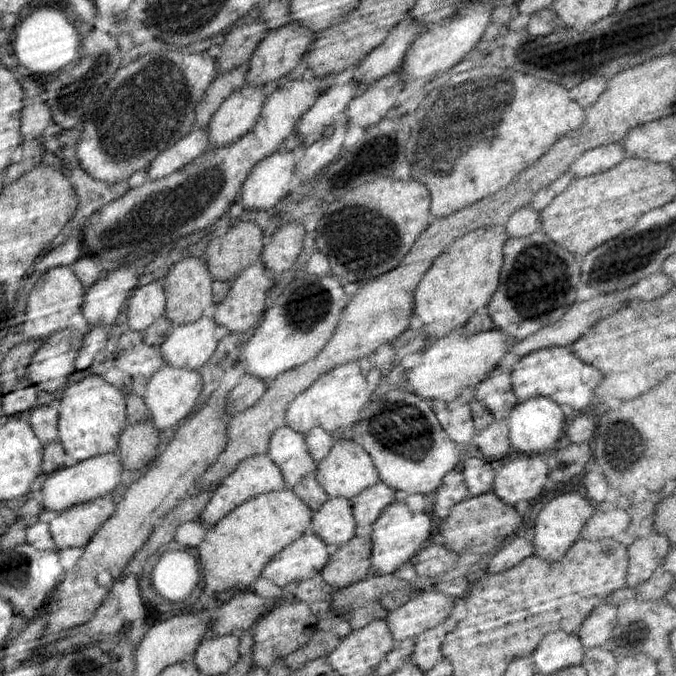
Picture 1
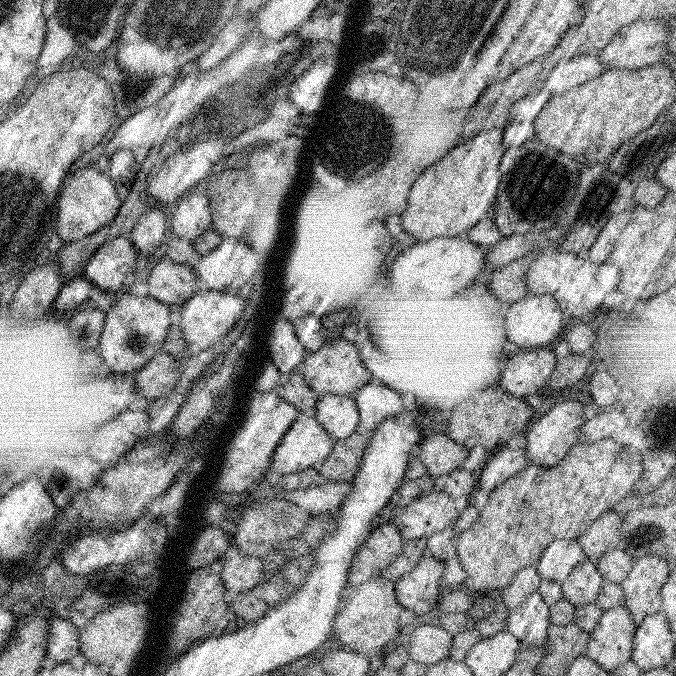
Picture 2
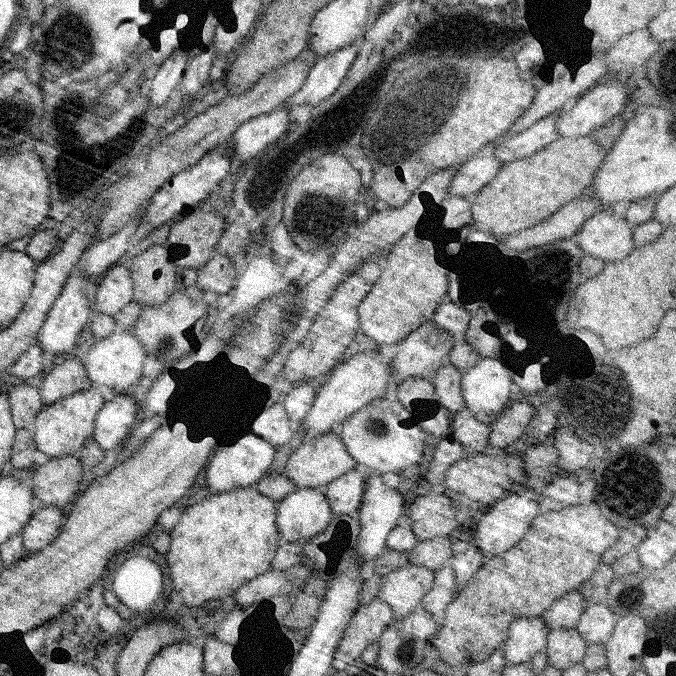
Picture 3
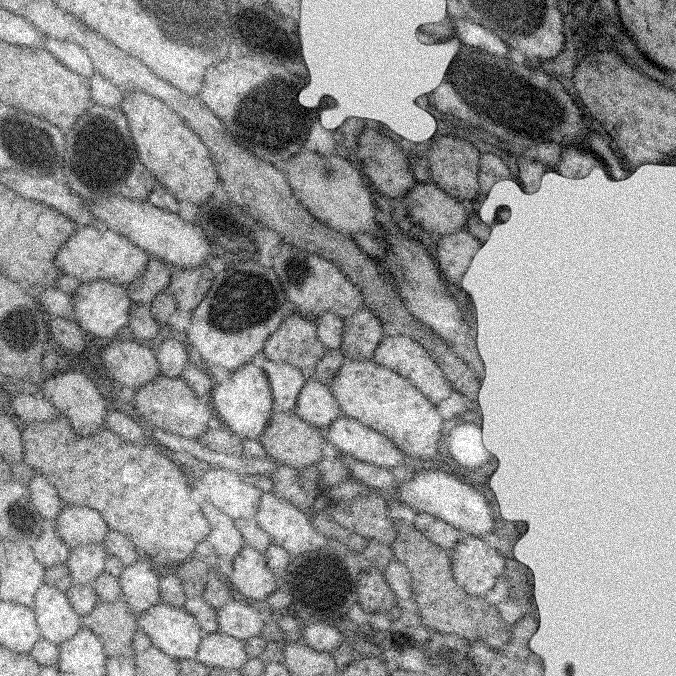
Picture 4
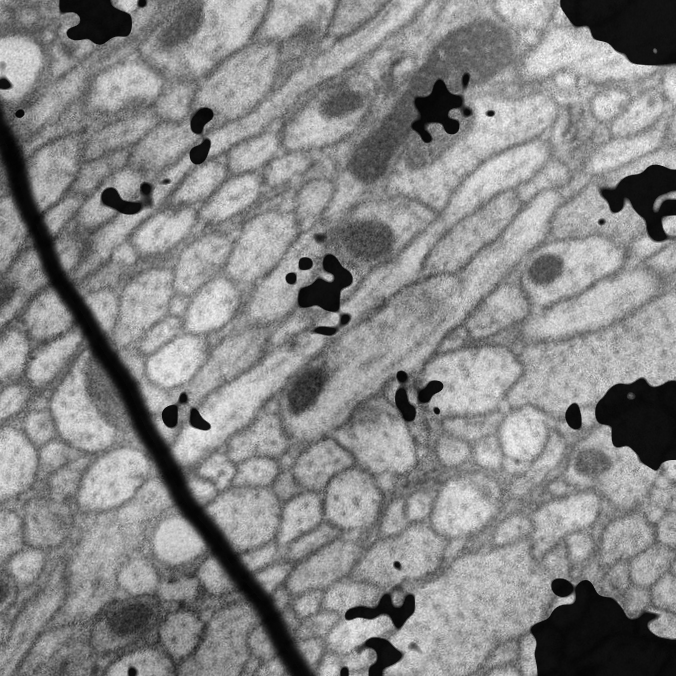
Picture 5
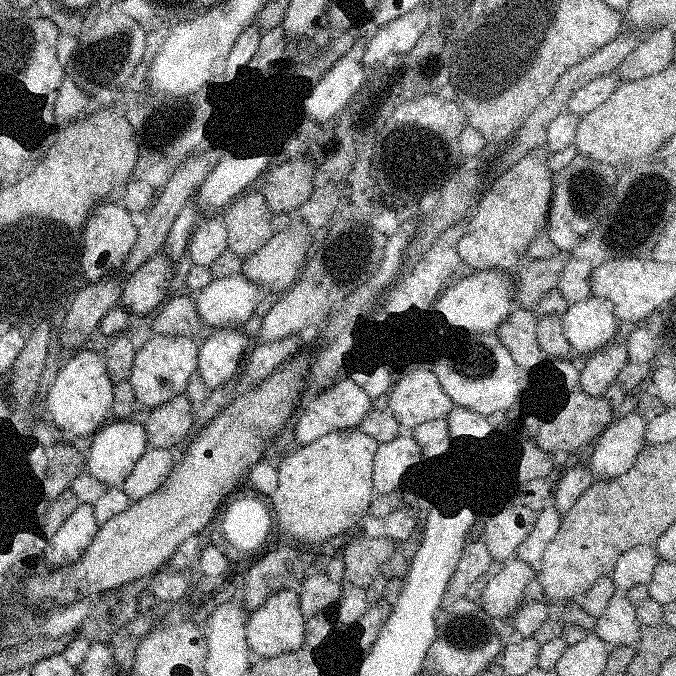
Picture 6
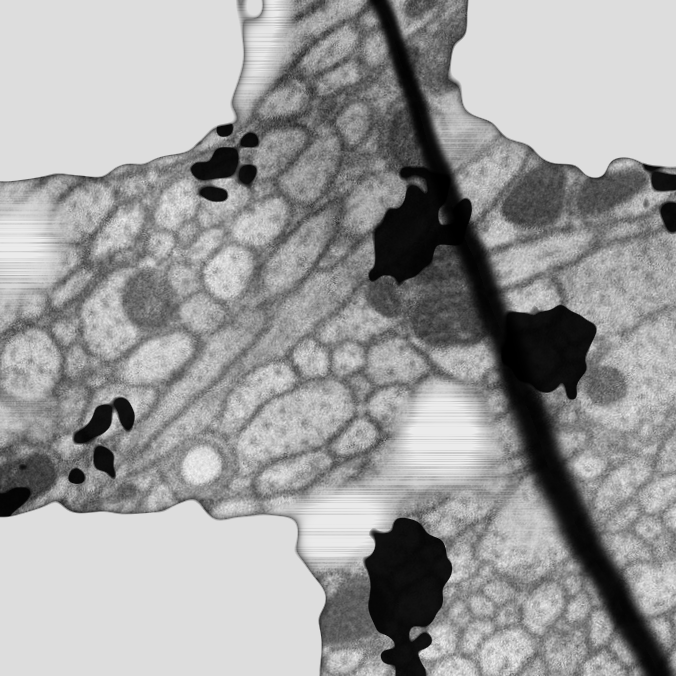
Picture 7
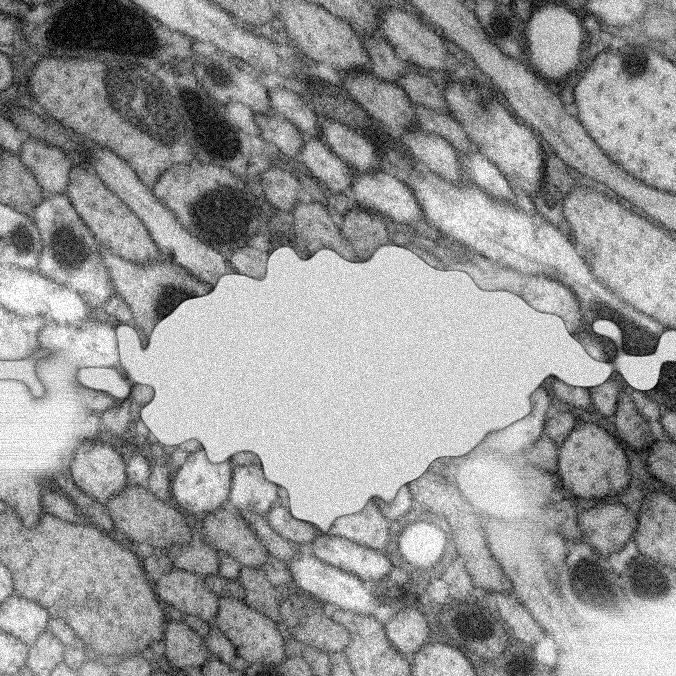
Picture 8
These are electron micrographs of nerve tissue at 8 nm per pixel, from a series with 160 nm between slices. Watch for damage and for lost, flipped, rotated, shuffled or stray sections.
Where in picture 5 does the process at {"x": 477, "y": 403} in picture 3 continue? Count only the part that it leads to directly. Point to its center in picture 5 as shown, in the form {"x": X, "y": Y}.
{"x": 522, "y": 433}

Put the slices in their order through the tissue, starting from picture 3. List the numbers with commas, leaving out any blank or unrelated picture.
3, 6, 2, 1, 4, 7, 8, 5

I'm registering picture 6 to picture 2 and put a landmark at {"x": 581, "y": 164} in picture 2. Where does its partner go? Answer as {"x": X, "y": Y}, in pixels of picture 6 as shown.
{"x": 630, "y": 165}

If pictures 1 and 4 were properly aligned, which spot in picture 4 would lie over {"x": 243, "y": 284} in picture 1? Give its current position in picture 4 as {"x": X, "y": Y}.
{"x": 396, "y": 157}

